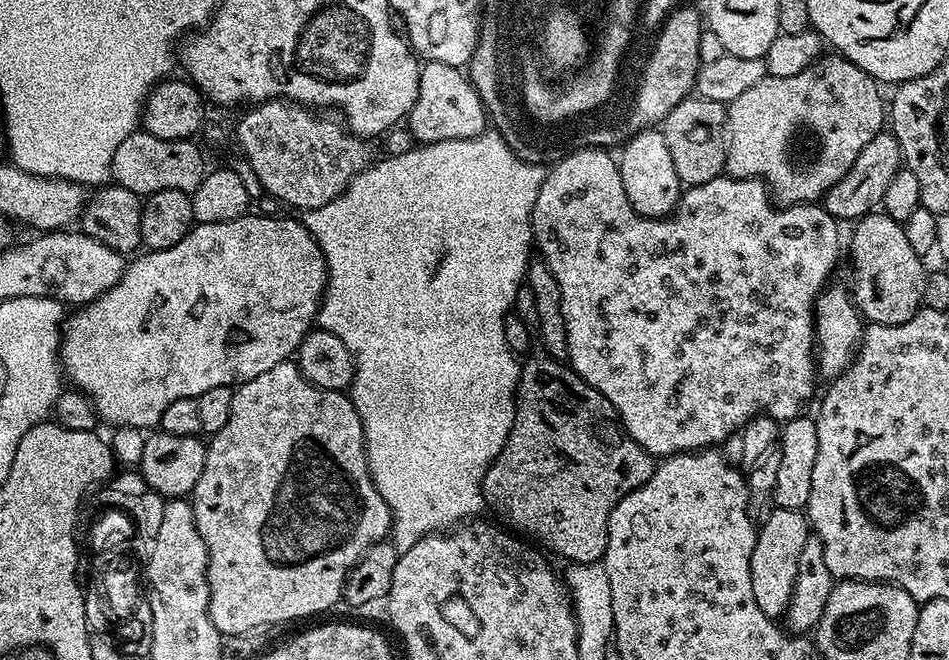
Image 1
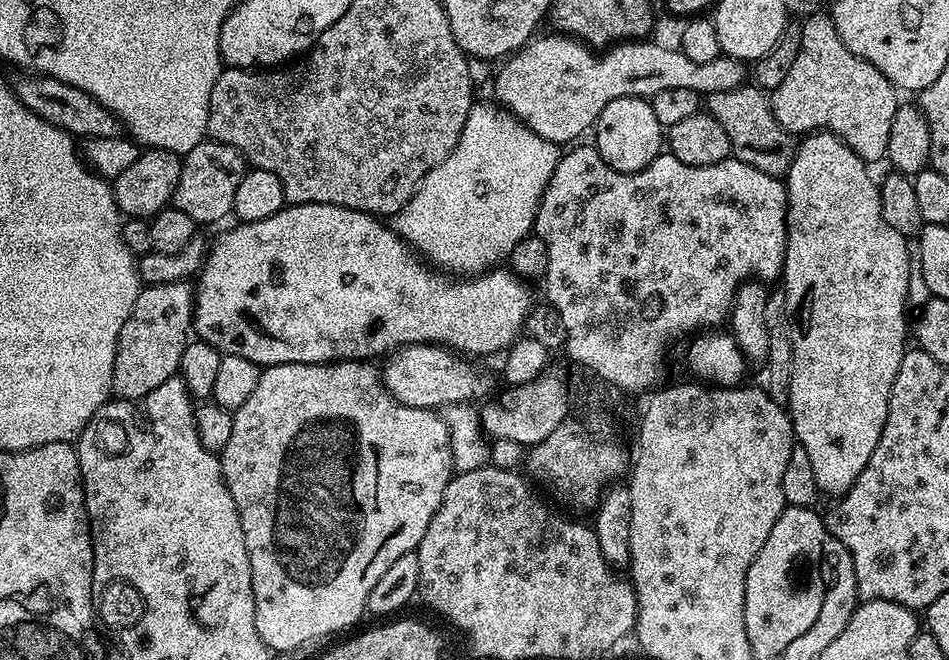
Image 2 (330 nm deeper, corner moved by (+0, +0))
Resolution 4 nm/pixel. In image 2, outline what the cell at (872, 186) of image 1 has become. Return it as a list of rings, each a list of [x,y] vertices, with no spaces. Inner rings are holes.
[[[755,86],[719,88],[716,92],[707,93],[706,111],[708,115],[715,118],[718,126],[722,126],[722,130],[726,130],[726,138],[730,138],[732,156],[735,159],[746,162],[746,166],[754,166],[754,170],[762,170],[762,174],[783,177],[787,173],[790,162],[796,153],[797,141],[794,139],[793,133],[780,127],[778,118],[774,118],[772,113],[769,97],[761,89]]]

